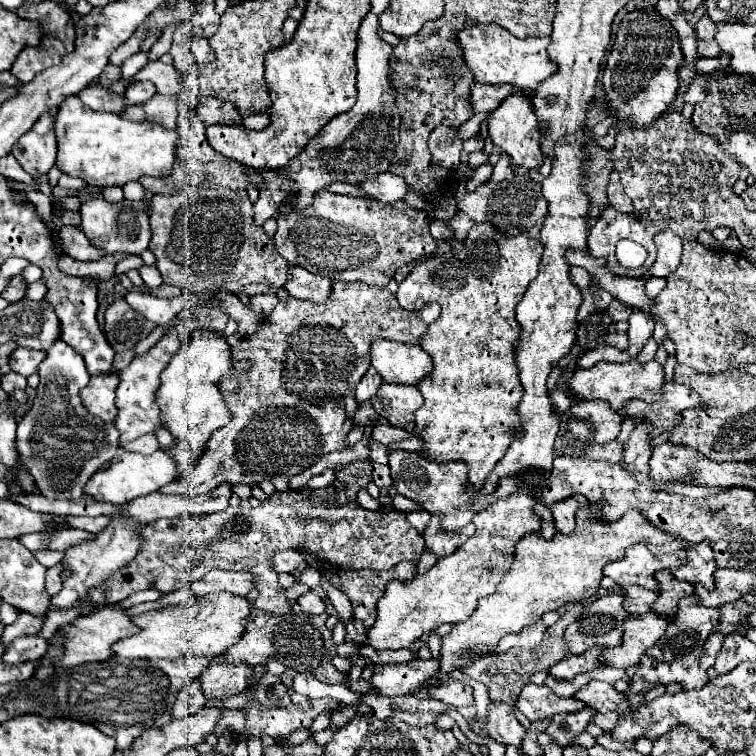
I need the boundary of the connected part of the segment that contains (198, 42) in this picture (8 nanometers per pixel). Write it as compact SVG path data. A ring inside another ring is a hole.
M193 37L191 51L193 51L193 57L195 57L197 63L213 63L215 61L215 53L209 47L205 37Z

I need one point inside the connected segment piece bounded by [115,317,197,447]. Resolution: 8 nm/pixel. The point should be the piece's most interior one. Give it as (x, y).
(138, 413)

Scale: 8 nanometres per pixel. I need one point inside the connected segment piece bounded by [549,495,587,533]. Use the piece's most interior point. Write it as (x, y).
(563, 512)

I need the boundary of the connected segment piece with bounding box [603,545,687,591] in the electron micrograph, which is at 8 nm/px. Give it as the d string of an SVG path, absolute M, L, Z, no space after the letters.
M635 545L627 551L627 555L621 561L611 561L605 565L603 573L611 577L617 585L641 585L645 589L657 591L657 579L655 573L659 569L677 569L687 559L687 553L663 553L663 555L651 555L651 551L645 545Z

